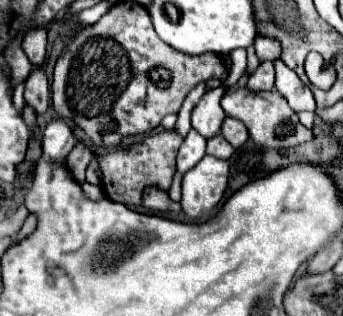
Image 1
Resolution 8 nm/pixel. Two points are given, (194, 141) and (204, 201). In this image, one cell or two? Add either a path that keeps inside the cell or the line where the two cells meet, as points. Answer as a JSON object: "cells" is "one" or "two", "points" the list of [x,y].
{"cells":"two","points":[[183,174],[187,173],[190,169],[192,169],[192,167],[195,167],[207,154]]}

